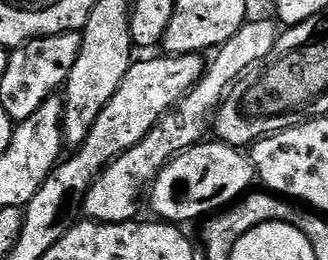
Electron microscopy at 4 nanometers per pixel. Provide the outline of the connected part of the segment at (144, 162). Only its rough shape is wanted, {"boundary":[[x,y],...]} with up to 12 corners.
{"boundary":[[248,20],[140,144],[114,159],[81,209],[135,221],[158,173],[211,133],[226,91],[276,48]]}

